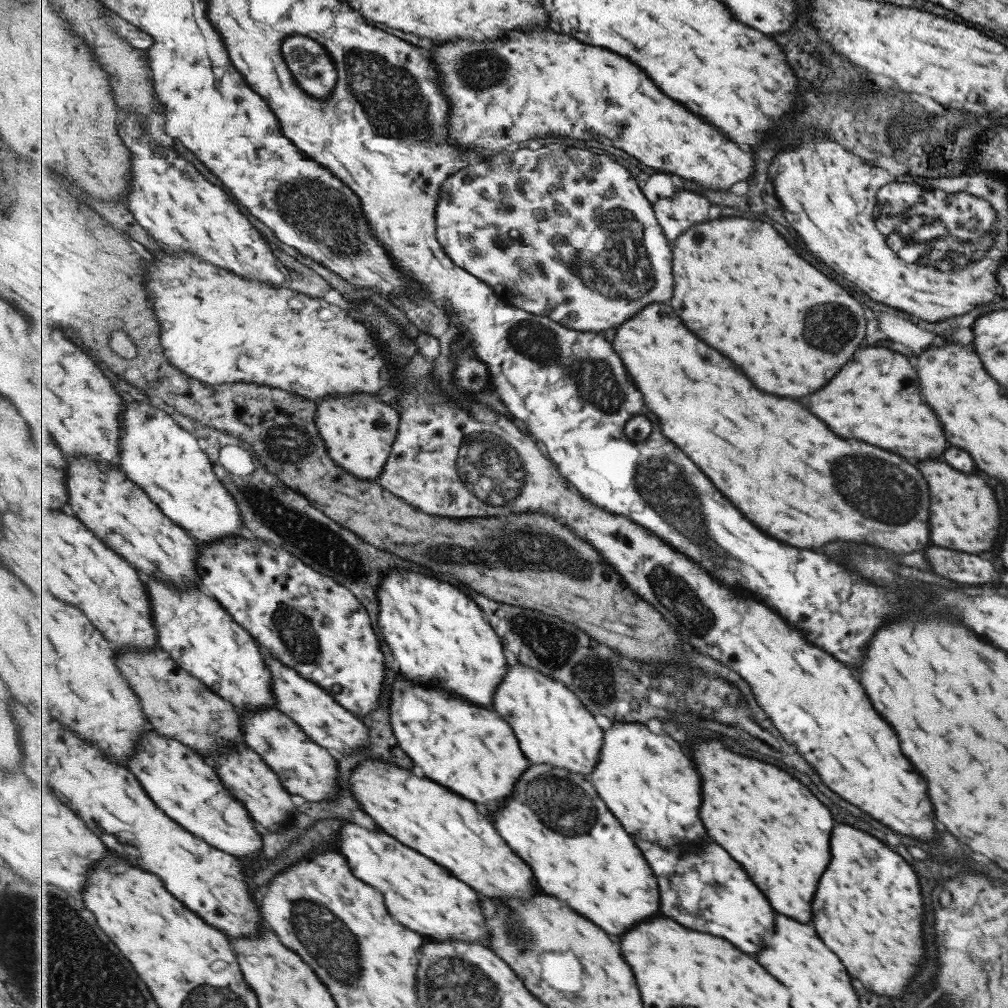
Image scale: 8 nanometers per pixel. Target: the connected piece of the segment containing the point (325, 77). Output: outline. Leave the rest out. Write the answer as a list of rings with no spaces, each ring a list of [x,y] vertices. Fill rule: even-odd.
[[[308,35],[289,36],[283,42],[283,56],[305,92],[327,100],[337,87],[339,71],[331,53]]]

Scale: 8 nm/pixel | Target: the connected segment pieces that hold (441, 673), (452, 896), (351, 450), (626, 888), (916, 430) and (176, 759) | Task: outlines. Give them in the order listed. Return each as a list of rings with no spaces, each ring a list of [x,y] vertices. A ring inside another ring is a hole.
[[[391,570],[379,585],[379,626],[383,637],[390,646],[404,678],[413,679],[431,686],[449,688],[461,696],[467,696],[475,704],[489,706],[493,702],[497,686],[507,675],[507,658],[503,654],[503,642],[493,630],[475,599],[469,598],[457,586],[441,582],[437,578],[415,574],[409,570]]]
[[[357,824],[343,826],[341,852],[351,860],[355,876],[387,896],[391,916],[401,924],[407,924],[407,928],[415,928],[415,932],[435,940],[461,938],[472,943],[475,940],[475,943],[491,944],[487,918],[481,914],[477,892],[428,856],[395,840],[383,830],[367,830]]]
[[[372,393],[329,396],[318,404],[316,424],[337,464],[362,479],[379,479],[390,459],[400,427],[397,407],[381,401]]]
[[[547,763],[531,764],[515,784],[515,794],[493,814],[493,824],[535,868],[543,890],[567,900],[609,934],[625,934],[647,916],[659,914],[659,886],[653,870],[589,777]]]
[[[859,348],[847,366],[809,396],[807,410],[827,420],[836,436],[863,440],[903,458],[931,458],[945,448],[935,414],[919,398],[913,366],[905,356],[887,348]]]
[[[151,730],[147,738],[141,740],[127,766],[139,776],[143,788],[147,788],[147,794],[159,804],[159,808],[163,808],[173,820],[179,820],[183,828],[195,832],[195,836],[235,856],[255,858],[261,852],[263,842],[251,824],[245,804],[231,794],[214,765],[195,749]]]

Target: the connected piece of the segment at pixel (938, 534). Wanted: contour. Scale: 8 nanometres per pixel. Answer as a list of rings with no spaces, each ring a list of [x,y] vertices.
[[[921,460],[915,466],[929,486],[929,540],[943,548],[945,542],[949,542],[949,548],[974,554],[992,548],[999,532],[1001,516],[993,492],[989,492],[983,480],[957,472],[945,462],[937,460]]]

